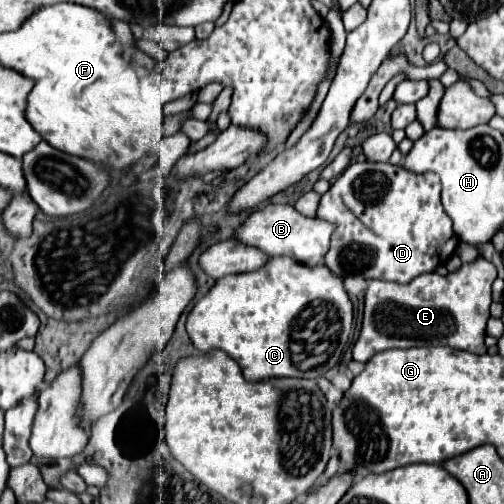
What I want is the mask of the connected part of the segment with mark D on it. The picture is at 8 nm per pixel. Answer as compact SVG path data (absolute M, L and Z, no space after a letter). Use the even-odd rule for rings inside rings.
M354 162L350 164L332 188L322 196L318 206L318 216L336 226L332 234L332 244L326 254L324 264L336 276L360 274L364 278L390 280L406 284L420 274L434 272L438 266L446 264L448 258L458 248L458 238L454 238L452 222L440 202L440 182L438 174L414 174L402 166L390 162Z

